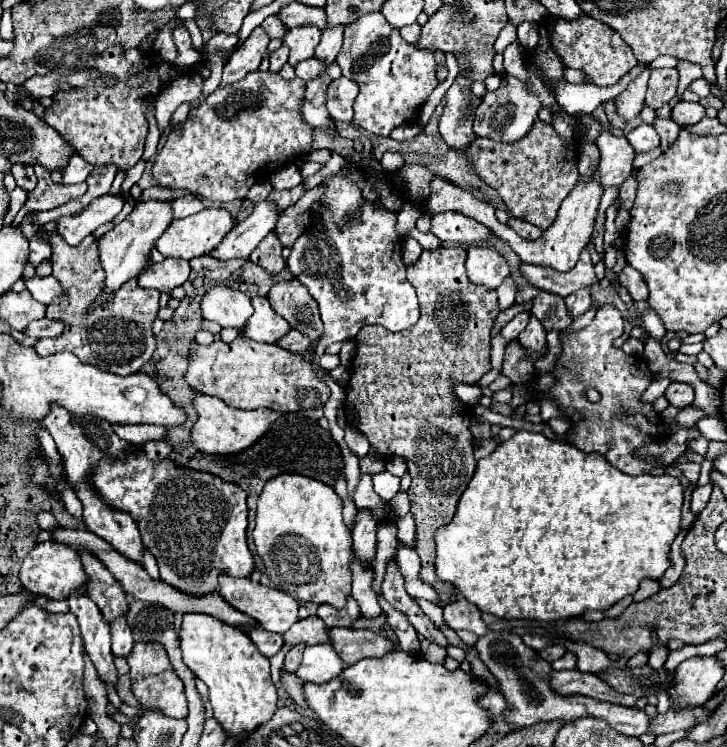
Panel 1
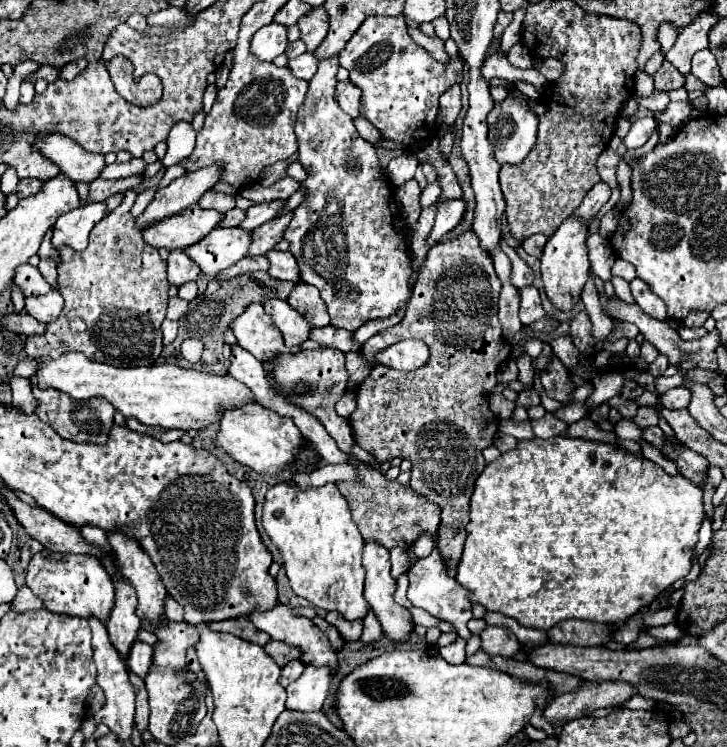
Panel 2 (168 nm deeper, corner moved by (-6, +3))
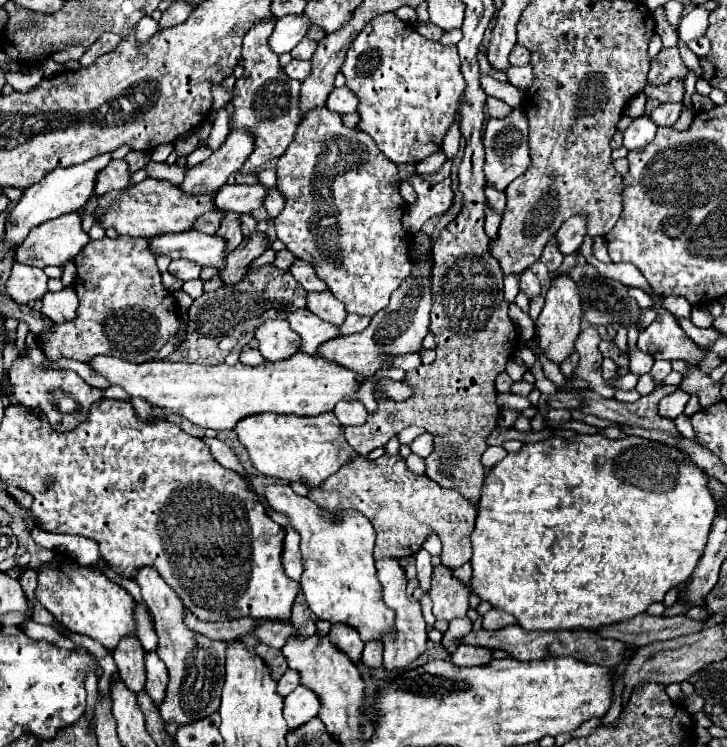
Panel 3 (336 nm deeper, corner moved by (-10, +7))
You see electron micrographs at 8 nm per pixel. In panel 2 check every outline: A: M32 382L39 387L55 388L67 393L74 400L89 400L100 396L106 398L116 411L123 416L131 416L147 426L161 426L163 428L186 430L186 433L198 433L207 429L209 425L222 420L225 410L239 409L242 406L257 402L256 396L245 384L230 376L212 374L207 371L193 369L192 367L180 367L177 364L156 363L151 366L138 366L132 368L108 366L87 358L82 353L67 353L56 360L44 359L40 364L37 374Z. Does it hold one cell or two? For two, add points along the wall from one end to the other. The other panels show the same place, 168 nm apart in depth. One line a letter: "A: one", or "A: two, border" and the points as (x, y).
A: one

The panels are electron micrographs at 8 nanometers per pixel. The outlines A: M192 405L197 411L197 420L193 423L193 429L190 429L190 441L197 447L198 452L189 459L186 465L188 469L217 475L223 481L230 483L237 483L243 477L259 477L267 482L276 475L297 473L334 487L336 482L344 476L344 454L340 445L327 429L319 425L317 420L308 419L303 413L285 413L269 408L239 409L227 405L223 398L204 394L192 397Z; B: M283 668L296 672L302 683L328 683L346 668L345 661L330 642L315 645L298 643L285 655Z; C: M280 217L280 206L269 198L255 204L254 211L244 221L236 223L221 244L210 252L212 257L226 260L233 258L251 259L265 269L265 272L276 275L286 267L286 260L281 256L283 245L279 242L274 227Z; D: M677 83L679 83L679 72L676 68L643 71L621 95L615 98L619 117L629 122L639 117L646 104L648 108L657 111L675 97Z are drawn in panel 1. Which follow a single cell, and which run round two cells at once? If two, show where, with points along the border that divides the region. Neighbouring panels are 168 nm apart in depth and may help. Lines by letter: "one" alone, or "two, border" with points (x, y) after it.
A: two, border (282, 412), (247, 448), (231, 453), (198, 451)
B: two, border (308, 646), (302, 653), (296, 672)
C: two, border (274, 230), (271, 230), (254, 247), (248, 258)
D: two, border (650, 70), (645, 93), (646, 103)

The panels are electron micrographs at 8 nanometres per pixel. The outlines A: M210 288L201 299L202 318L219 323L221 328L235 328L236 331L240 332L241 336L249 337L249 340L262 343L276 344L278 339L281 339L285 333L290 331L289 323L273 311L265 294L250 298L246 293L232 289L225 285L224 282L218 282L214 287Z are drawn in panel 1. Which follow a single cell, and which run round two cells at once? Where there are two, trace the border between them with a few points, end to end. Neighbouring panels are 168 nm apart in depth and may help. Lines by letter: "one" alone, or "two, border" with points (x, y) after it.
A: two, border (251, 298), (250, 302), (253, 312), (245, 320), (243, 328), (239, 331)

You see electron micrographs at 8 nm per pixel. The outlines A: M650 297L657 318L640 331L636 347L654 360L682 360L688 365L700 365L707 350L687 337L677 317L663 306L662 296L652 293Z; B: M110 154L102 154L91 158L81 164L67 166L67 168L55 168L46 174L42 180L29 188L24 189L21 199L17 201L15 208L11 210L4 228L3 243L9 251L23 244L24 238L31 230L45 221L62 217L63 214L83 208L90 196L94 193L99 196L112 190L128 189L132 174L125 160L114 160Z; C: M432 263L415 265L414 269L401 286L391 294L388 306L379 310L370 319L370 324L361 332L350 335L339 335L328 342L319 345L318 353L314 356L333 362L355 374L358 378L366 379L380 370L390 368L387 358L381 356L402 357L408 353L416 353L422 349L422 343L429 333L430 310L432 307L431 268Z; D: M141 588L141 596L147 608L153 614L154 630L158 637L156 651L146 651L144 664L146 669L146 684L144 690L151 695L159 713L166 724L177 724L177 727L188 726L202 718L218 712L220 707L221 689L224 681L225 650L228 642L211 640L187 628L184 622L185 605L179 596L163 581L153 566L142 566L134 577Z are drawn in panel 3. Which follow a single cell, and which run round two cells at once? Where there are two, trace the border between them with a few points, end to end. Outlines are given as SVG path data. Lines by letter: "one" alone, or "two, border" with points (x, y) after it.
A: one
B: two, border (112, 159), (95, 177), (94, 192)
C: one
D: two, border (156, 650), (158, 657), (166, 667), (167, 673), (164, 695), (158, 707)

